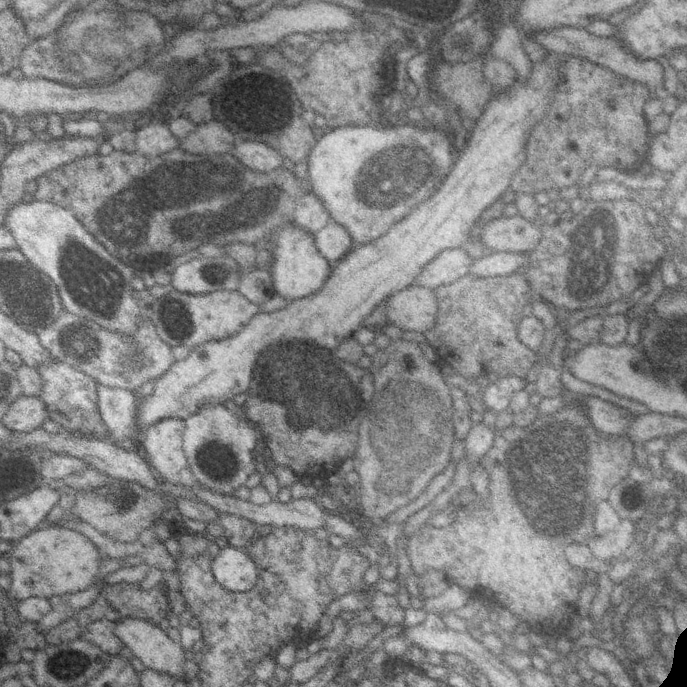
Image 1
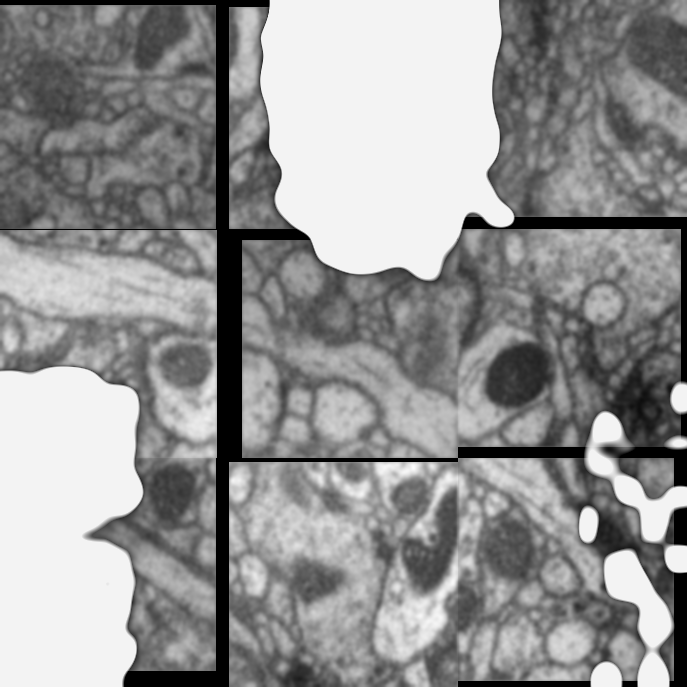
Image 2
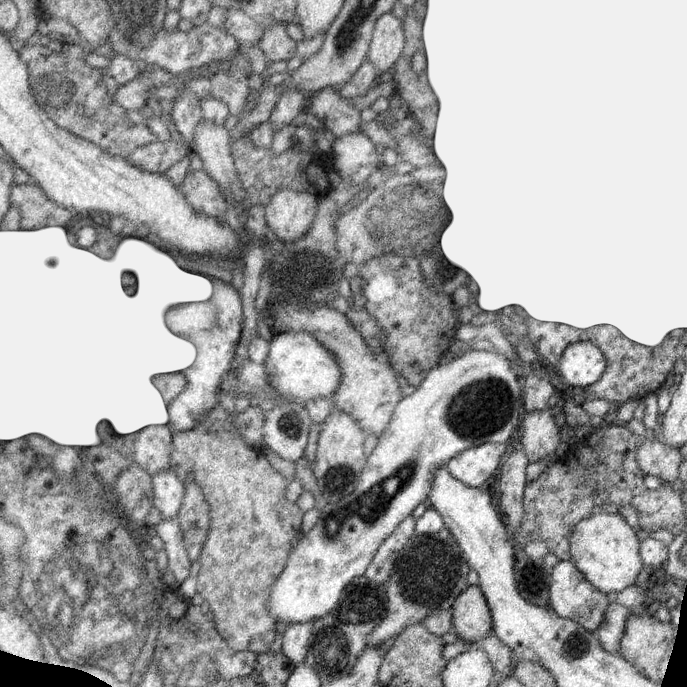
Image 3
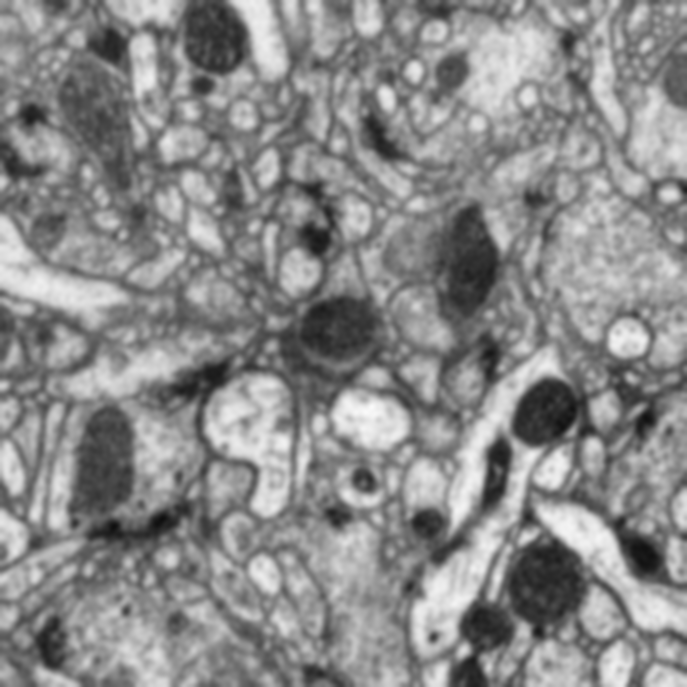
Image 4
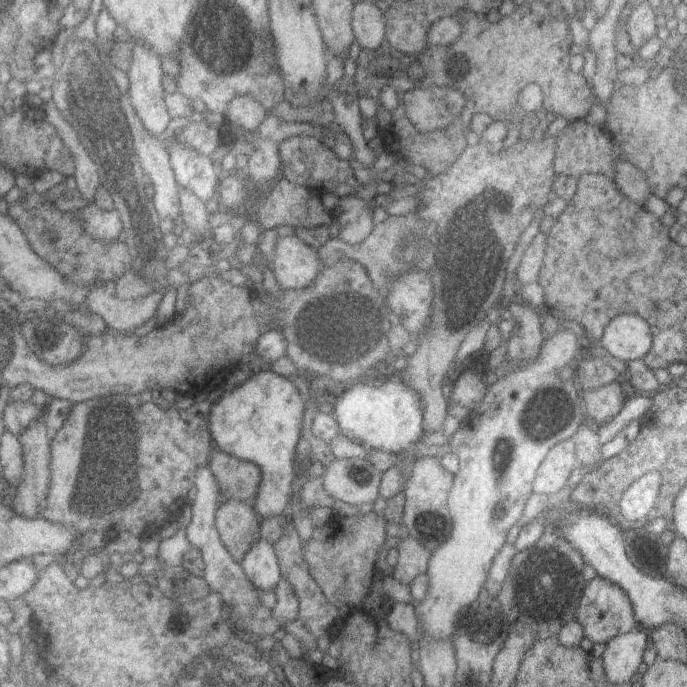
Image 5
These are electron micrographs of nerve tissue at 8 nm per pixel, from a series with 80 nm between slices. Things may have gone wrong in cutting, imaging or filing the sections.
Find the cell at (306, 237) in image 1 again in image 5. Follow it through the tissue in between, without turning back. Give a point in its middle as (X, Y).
(389, 417)

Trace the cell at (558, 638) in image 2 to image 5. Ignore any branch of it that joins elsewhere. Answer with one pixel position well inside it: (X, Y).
(622, 655)

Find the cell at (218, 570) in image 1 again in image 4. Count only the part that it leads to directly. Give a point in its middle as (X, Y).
(628, 339)

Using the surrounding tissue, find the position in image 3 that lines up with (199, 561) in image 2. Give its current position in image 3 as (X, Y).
(125, 499)

